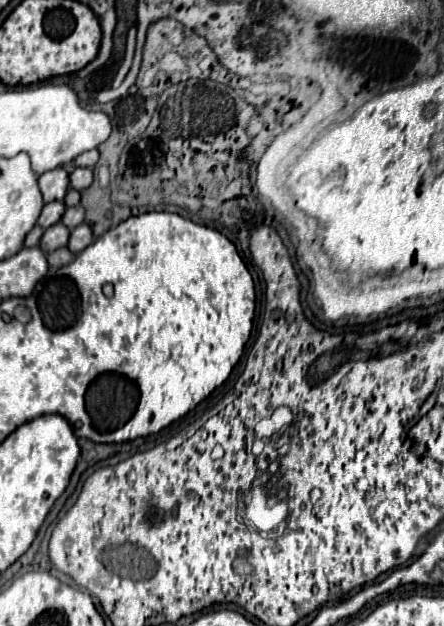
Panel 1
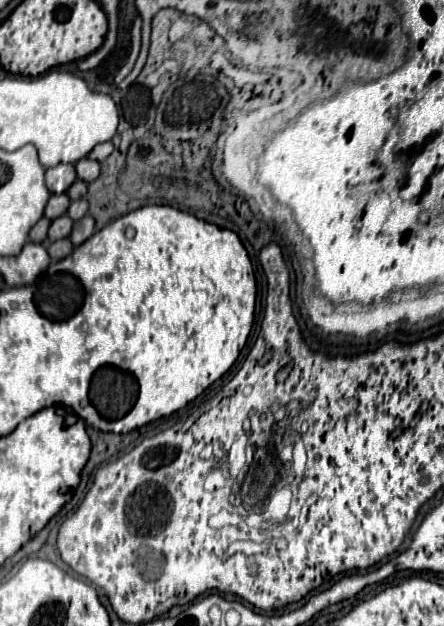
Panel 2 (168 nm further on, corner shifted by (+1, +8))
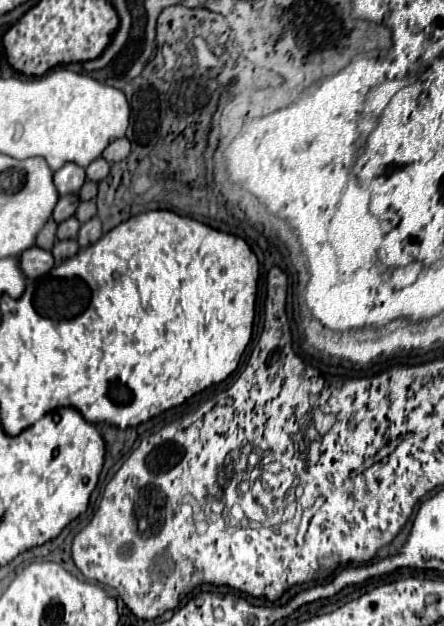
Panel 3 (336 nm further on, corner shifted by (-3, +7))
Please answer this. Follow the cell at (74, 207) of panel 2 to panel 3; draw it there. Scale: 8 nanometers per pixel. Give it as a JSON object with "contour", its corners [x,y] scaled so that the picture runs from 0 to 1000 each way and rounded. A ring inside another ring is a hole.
{"contour":[[[198,319],[198,323],[180,323],[176,332],[171,332],[171,348],[189,358],[194,351],[212,348],[216,345],[216,323],[212,319]]]}

